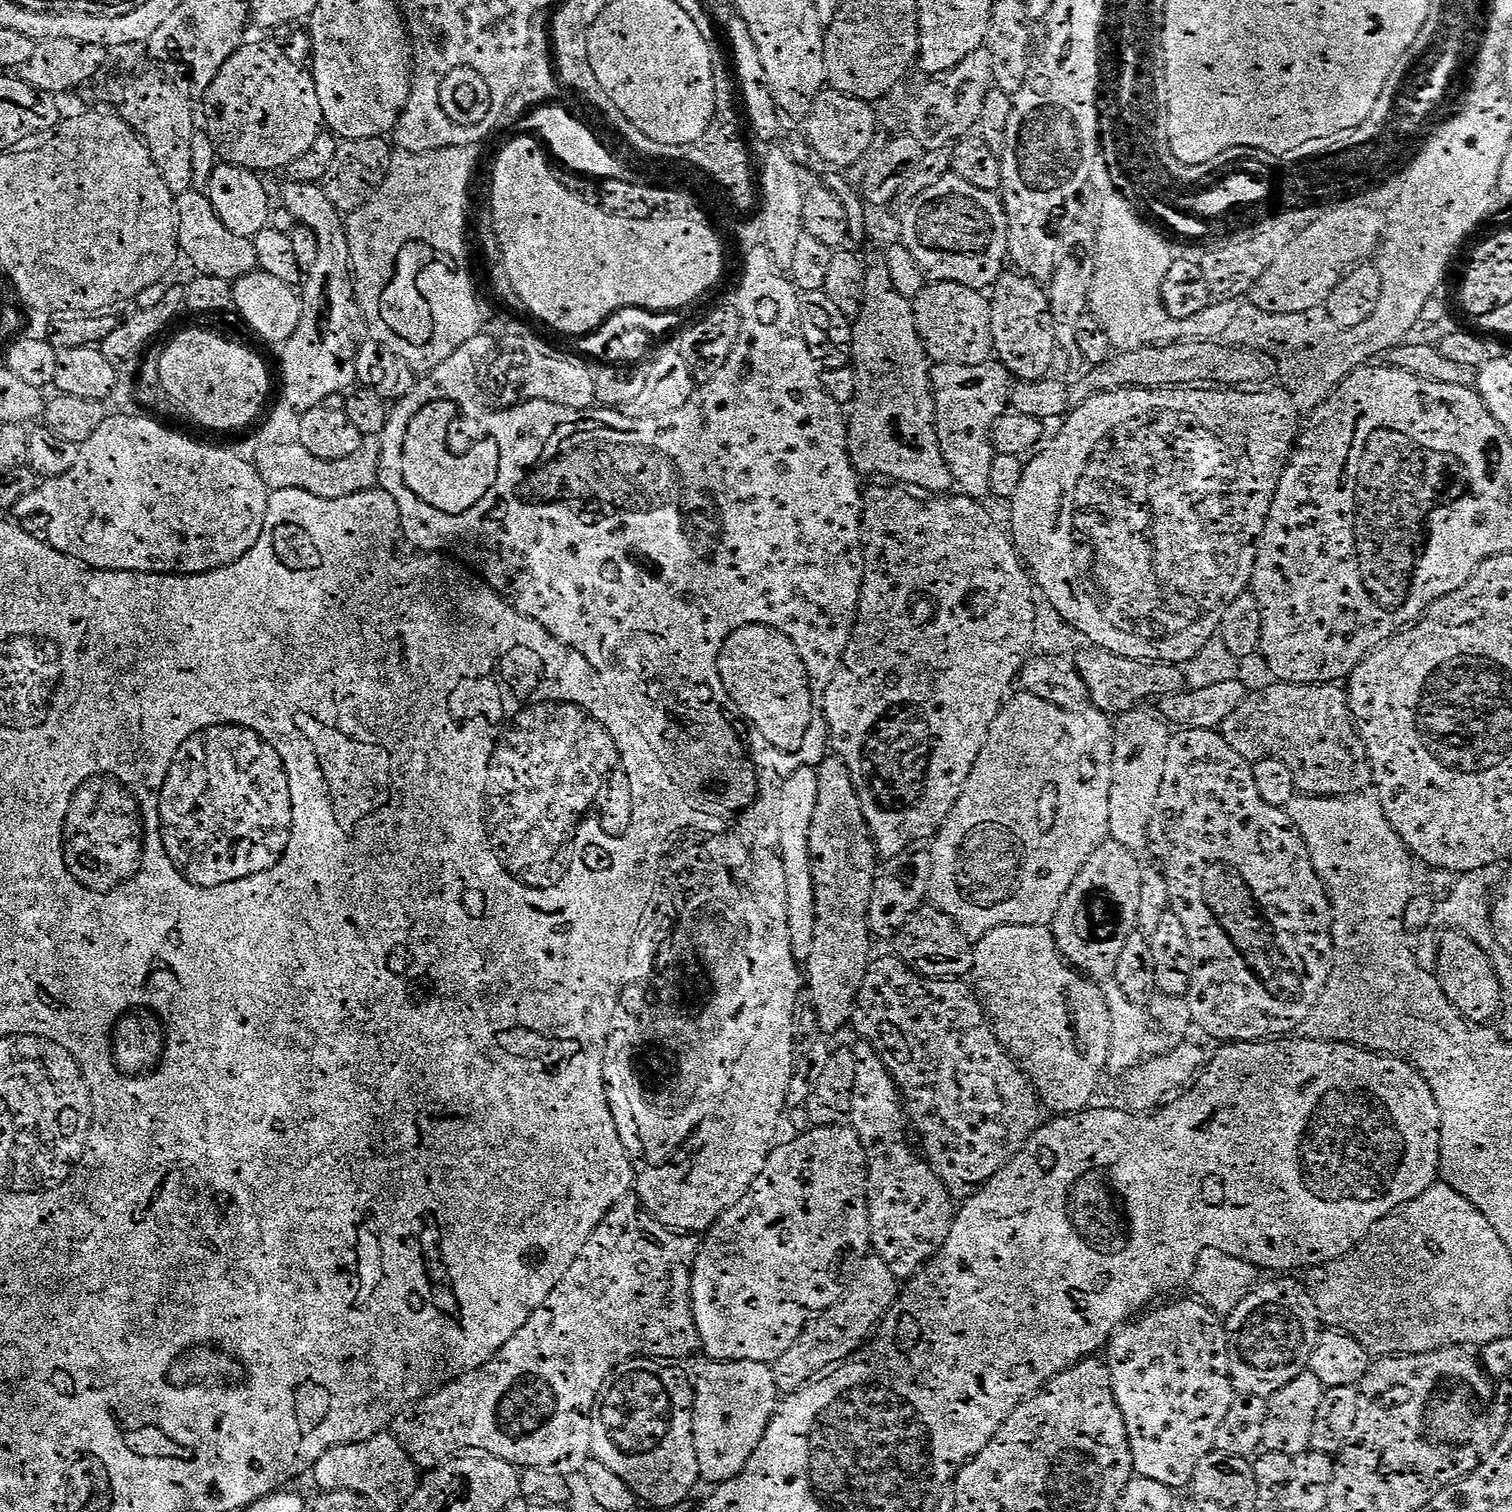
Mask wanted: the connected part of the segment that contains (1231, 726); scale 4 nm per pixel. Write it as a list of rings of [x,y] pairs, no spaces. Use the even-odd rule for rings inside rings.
[[[1272,682],[1261,692],[1253,691],[1238,706],[1238,710],[1226,718],[1219,729],[1221,736],[1242,754],[1242,758],[1259,762],[1278,760],[1295,776],[1294,784],[1301,793],[1309,796],[1346,796],[1360,794],[1374,780],[1374,769],[1368,759],[1368,747],[1358,731],[1357,722],[1350,707],[1350,696],[1336,684],[1286,684]]]

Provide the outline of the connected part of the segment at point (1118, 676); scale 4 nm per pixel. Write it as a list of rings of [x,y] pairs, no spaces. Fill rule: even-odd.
[[[1085,647],[1085,652],[1075,653],[1076,668],[1088,687],[1089,701],[1099,711],[1123,714],[1141,707],[1143,700],[1160,702],[1165,697],[1174,697],[1185,691],[1183,667],[1147,660],[1131,660],[1107,652],[1104,648]]]

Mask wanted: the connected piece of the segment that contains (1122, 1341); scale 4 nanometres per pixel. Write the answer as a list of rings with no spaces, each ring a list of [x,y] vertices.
[[[1199,1299],[1196,1300],[1180,1300],[1177,1302],[1177,1304],[1166,1305],[1165,1308],[1153,1307],[1151,1310],[1145,1311],[1143,1315],[1141,1315],[1139,1318],[1133,1319],[1131,1322],[1125,1324],[1124,1327],[1121,1328],[1120,1331],[1117,1332],[1116,1335],[1113,1336],[1106,1345],[1106,1353],[1108,1352],[1108,1356],[1106,1355],[1106,1363],[1108,1369],[1110,1370],[1110,1374],[1112,1375],[1112,1389],[1114,1390],[1114,1396],[1116,1398],[1116,1401],[1118,1402],[1118,1406],[1122,1410],[1122,1418],[1126,1422],[1126,1430],[1128,1431],[1128,1437],[1130,1438],[1130,1450],[1132,1451],[1132,1466],[1135,1475],[1141,1476],[1142,1478],[1150,1478],[1154,1482],[1162,1482],[1162,1486],[1166,1486],[1167,1488],[1171,1488],[1173,1490],[1181,1490],[1180,1488],[1187,1489],[1189,1485],[1191,1485],[1194,1474],[1196,1473],[1196,1471],[1198,1470],[1198,1466],[1202,1462],[1202,1458],[1206,1458],[1207,1456],[1212,1455],[1214,1449],[1216,1448],[1216,1439],[1218,1438],[1220,1427],[1222,1426],[1223,1422],[1226,1421],[1226,1416],[1231,1411],[1231,1406],[1238,1397],[1236,1387],[1232,1385],[1232,1361],[1234,1359],[1234,1348],[1233,1345],[1230,1343],[1230,1336],[1228,1340],[1228,1332],[1226,1329],[1224,1329],[1223,1322],[1220,1321],[1223,1319],[1221,1319],[1221,1317],[1217,1315],[1217,1313],[1213,1312],[1206,1303],[1201,1302]]]

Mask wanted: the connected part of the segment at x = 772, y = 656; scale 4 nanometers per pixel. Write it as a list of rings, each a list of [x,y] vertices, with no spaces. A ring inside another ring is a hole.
[[[754,628],[748,629],[748,631],[738,632],[737,637],[735,637],[730,646],[730,654],[724,656],[721,660],[721,672],[725,676],[725,683],[727,684],[731,699],[735,700],[741,714],[750,722],[749,725],[753,729],[762,732],[762,735],[770,741],[770,744],[774,745],[776,749],[793,754],[800,754],[800,751],[803,750],[806,738],[812,732],[812,719],[817,719],[818,716],[818,700],[812,697],[812,680],[813,677],[810,673],[804,668],[801,667],[801,661],[799,661],[797,655],[794,651],[794,644],[788,643],[788,640],[785,640],[783,635],[768,631],[764,628]]]

